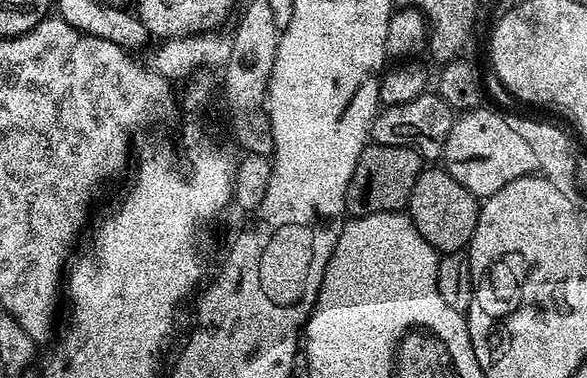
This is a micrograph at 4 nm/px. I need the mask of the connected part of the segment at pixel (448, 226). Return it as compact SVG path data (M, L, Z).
M436 165L429 167L432 167L429 171L428 168L421 170L414 189L410 189L406 214L437 253L464 251L478 225L480 203L477 196L471 195L446 169L439 171Z

